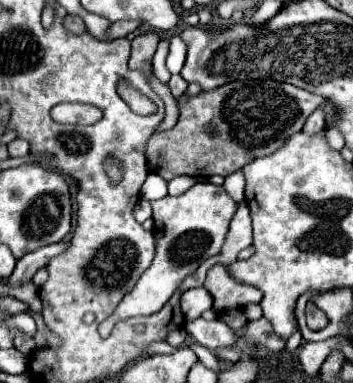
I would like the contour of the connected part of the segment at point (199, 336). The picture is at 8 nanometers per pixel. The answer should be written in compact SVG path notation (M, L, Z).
M195 319L185 323L185 331L203 347L217 351L219 347L231 347L237 343L237 335L233 333L231 327L227 327L223 321L213 319L213 321L205 321L205 319Z

